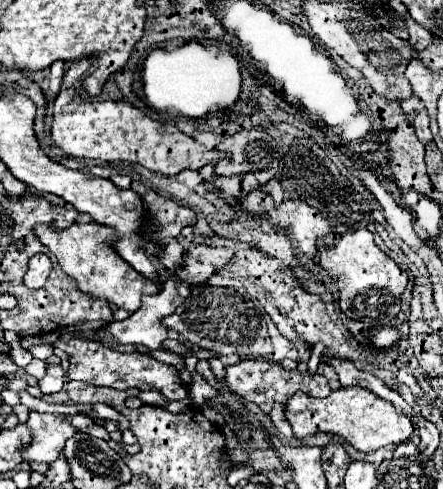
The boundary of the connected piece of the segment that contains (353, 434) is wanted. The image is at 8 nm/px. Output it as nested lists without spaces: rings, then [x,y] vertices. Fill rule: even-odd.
[[[361,387],[337,389],[331,391],[325,399],[311,399],[305,393],[295,393],[287,401],[285,415],[297,439],[307,439],[317,433],[329,433],[343,437],[359,453],[373,453],[385,445],[399,445],[413,433],[413,423],[409,417],[397,415],[395,407],[389,401],[383,401]]]

